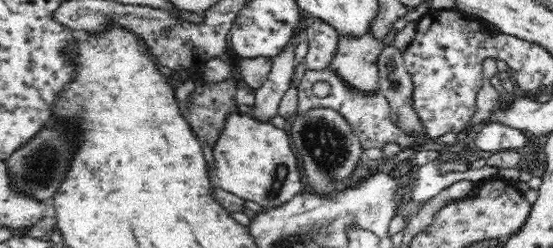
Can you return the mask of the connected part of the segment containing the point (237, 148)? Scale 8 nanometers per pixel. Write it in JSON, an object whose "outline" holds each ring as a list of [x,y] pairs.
{"outline":[[[235,111],[229,115],[222,136],[212,151],[216,186],[243,201],[253,201],[264,208],[275,208],[307,190],[289,134],[271,123],[255,120],[249,112]]]}

